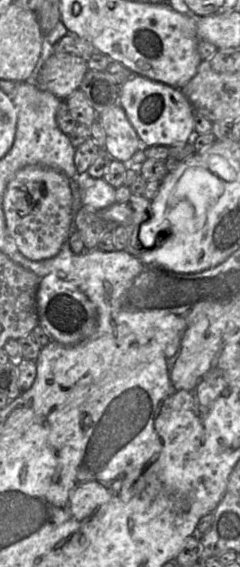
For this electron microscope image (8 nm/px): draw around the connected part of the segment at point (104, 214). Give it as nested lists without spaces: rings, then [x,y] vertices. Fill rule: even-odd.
[[[131,195],[122,203],[114,203],[96,211],[104,222],[115,222],[128,232],[127,251],[132,256],[139,256],[146,251],[139,238],[141,224],[149,218],[150,201],[144,196]]]

